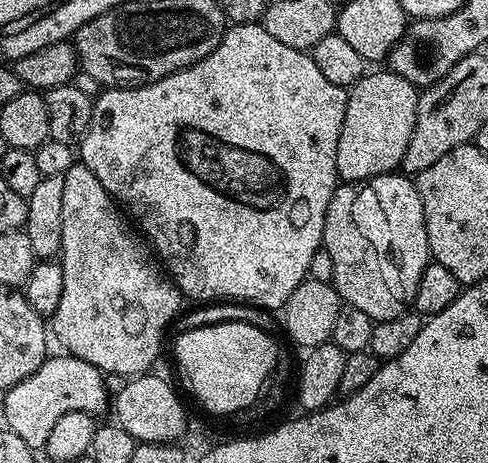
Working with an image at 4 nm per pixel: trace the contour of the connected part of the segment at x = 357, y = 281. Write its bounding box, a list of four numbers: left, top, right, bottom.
[321,174,431,325]

